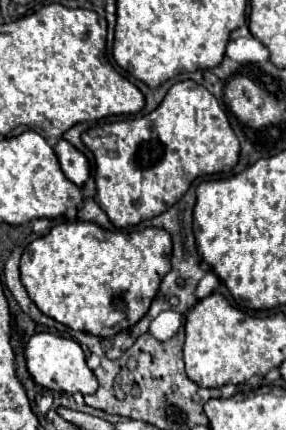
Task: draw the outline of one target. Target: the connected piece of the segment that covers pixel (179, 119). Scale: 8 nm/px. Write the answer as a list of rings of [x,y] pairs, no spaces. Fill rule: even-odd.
[[[193,80],[173,84],[163,102],[147,116],[105,124],[103,136],[91,136],[89,132],[83,132],[81,140],[95,156],[97,204],[115,228],[135,226],[141,220],[163,214],[187,192],[195,178],[215,172],[231,172],[239,156],[239,140],[229,126],[227,114],[221,110],[215,96],[205,86],[199,86]]]

